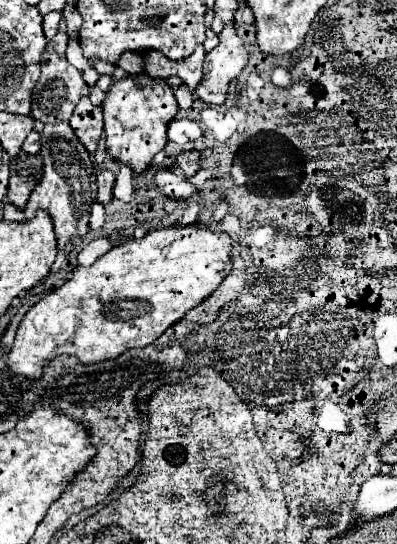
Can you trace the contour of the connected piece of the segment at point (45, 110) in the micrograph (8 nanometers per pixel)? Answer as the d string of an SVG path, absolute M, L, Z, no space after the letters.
M61 20L56 36L47 42L47 48L41 56L41 76L33 88L33 106L31 106L31 116L41 122L59 122L59 120L69 120L75 104L79 102L81 96L89 94L89 86L81 78L81 72L73 68L67 58L65 51L69 41L67 34L66 20Z

